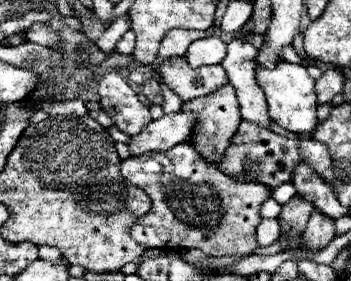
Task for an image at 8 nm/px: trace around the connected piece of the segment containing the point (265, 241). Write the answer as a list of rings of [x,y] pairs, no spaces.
[[[262,220],[258,224],[258,246],[270,246],[272,242],[276,242],[280,238],[280,224],[278,220]]]

